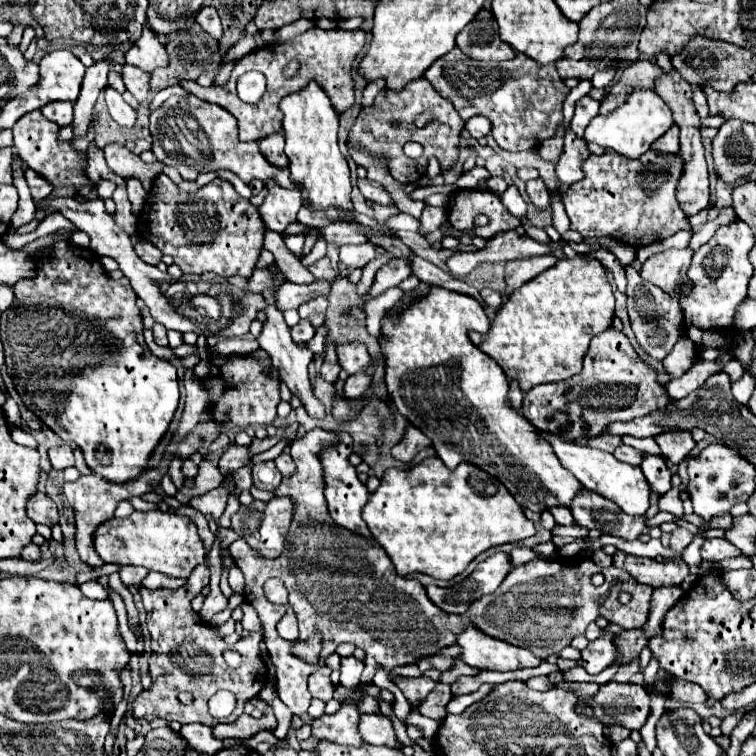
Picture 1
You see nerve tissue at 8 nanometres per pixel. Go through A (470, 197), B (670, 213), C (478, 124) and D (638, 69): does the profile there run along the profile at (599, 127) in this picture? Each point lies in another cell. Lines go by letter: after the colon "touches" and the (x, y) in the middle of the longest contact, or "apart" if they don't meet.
A: apart
B: touches (630, 158)
C: apart
D: touches (626, 100)

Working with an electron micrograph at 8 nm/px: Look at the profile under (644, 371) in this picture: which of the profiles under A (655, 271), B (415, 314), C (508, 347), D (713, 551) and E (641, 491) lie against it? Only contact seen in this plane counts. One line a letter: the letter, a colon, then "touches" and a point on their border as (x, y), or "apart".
A: apart
B: touches (529, 421)
C: touches (573, 375)
D: apart
E: touches (561, 437)

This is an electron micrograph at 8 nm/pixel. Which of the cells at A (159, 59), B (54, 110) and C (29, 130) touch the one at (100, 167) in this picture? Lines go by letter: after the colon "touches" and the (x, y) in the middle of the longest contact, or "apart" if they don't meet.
A: apart
B: apart
C: touches (84, 168)

